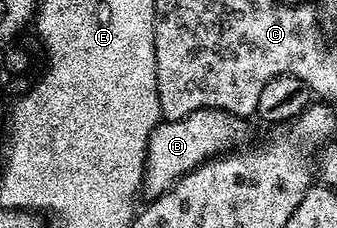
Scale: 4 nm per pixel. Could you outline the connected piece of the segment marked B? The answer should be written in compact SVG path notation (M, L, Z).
M200 109L178 121L162 120L151 131L145 152L144 196L149 199L162 197L180 177L186 177L203 162L244 146L241 144L249 137L249 124L246 118L222 109Z

